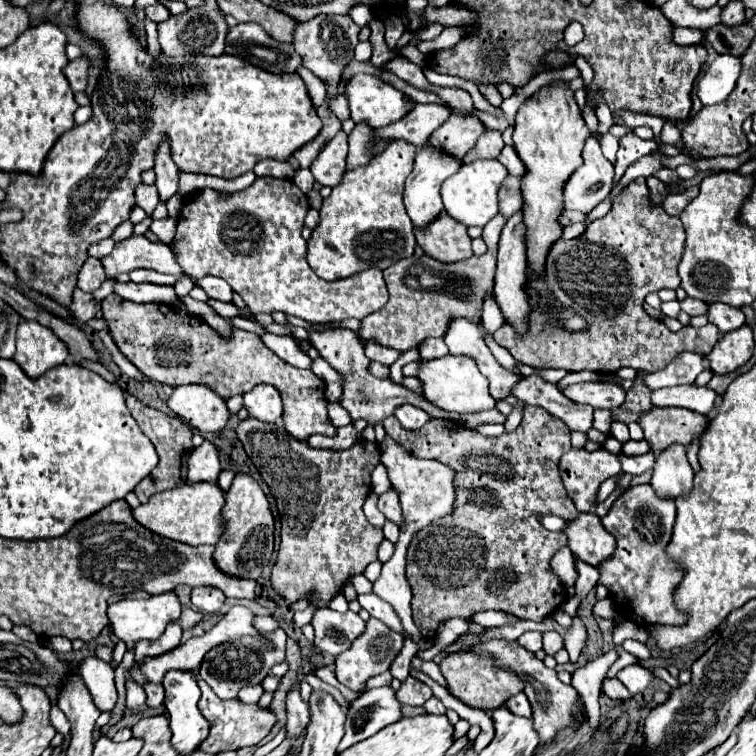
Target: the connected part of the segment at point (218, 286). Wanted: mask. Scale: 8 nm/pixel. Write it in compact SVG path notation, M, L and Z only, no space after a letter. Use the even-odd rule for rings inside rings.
M203 276L201 280L197 280L197 286L201 286L211 298L215 300L223 300L223 302L229 302L231 296L233 296L233 290L231 286L225 282L225 280L219 280L215 276Z

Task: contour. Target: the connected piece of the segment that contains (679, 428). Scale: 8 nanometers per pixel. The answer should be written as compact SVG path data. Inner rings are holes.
M651 408L639 416L639 426L651 450L661 452L673 442L687 446L705 430L707 418L683 408Z

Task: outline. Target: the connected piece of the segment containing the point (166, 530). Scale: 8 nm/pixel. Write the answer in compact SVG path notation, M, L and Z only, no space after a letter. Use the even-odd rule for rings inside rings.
M197 482L155 494L147 504L135 508L133 516L139 524L143 524L145 528L153 530L159 536L185 542L189 546L201 546L201 544L217 544L217 540L221 538L221 532L225 530L227 524L225 518L221 516L223 506L225 506L225 492L219 488L219 484Z

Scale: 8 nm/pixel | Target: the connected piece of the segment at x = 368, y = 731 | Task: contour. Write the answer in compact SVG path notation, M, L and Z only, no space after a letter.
M381 686L363 692L349 706L345 736L339 742L339 752L403 718L401 708L403 704L397 700L397 692L391 686Z

